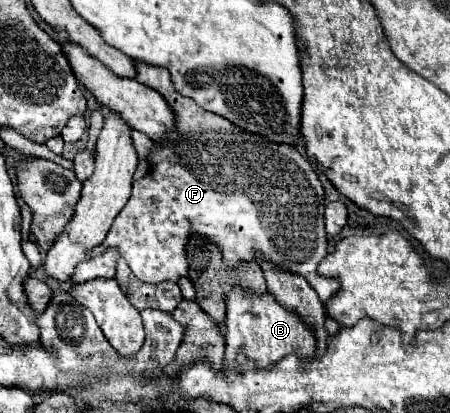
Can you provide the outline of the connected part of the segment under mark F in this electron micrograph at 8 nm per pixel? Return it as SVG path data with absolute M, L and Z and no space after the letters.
M136 62L136 80L154 88L172 104L172 110L176 112L176 128L164 138L158 152L154 152L152 172L132 184L132 196L116 216L106 240L92 248L86 254L86 260L106 250L116 250L128 262L138 280L148 284L164 280L176 282L180 276L188 274L184 250L188 236L202 234L212 238L222 248L226 266L232 268L242 260L256 260L254 252L260 250L264 256L278 262L278 266L302 274L316 290L322 304L326 304L338 292L340 280L318 274L318 264L328 254L328 240L324 230L324 188L310 162L300 156L296 148L290 148L288 144L274 144L270 140L262 140L260 136L252 136L250 132L242 132L240 128L234 128L234 124L206 112L194 100L180 96L164 68Z

